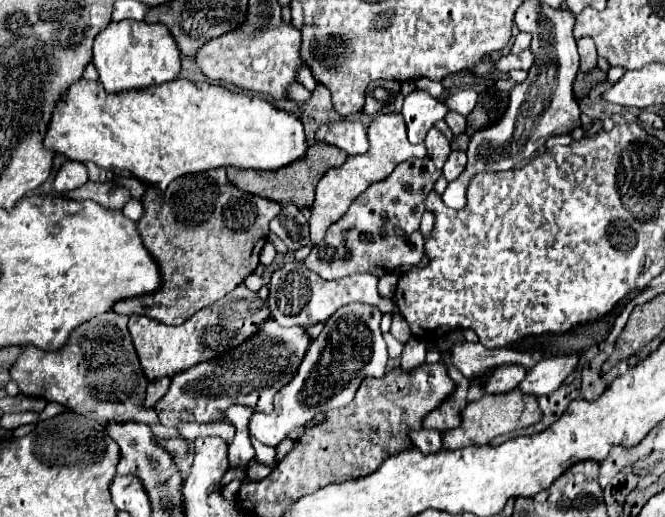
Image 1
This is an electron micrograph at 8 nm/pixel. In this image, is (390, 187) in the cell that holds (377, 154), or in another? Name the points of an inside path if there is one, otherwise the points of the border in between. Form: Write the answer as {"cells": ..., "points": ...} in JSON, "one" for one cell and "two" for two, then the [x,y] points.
{"cells":"two","points":[[344,216],[350,205],[368,187],[390,176],[397,164],[405,162],[409,158],[424,158],[426,156],[426,146],[423,144]]}

